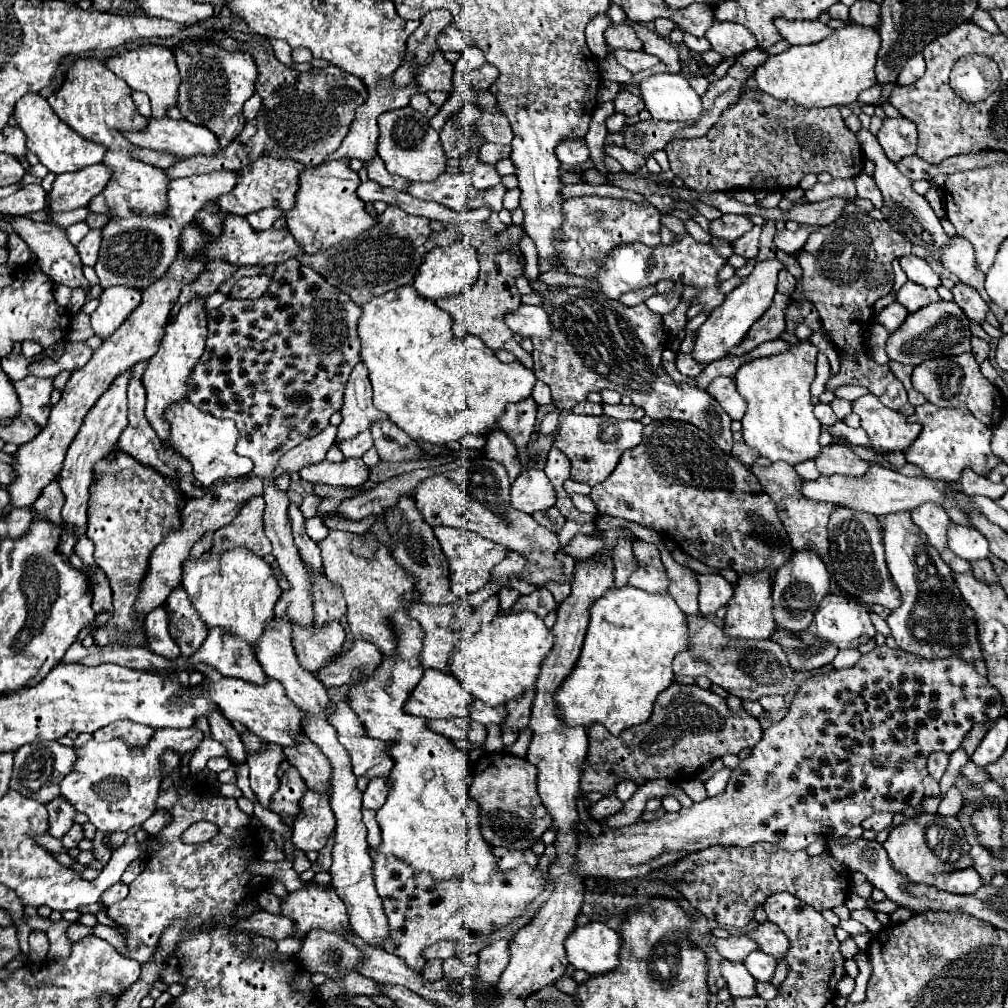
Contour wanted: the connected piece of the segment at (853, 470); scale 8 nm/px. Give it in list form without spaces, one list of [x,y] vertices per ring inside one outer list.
[[[829,443],[821,449],[821,455],[815,459],[817,469],[821,475],[853,475],[853,477],[863,477],[867,473],[869,463],[863,461],[851,445],[845,443]]]

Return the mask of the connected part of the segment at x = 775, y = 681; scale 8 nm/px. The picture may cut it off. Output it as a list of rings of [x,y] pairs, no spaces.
[[[703,615],[687,617],[691,647],[685,653],[679,653],[673,661],[675,675],[705,675],[711,683],[723,687],[731,695],[743,701],[759,701],[765,695],[785,697],[793,687],[793,677],[797,675],[791,669],[787,655],[779,643],[767,641],[729,641],[721,627],[707,621]]]

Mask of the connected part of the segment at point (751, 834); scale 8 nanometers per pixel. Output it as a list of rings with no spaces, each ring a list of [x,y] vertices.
[[[887,645],[883,647],[875,647],[871,653],[863,655],[857,665],[849,667],[849,669],[841,669],[841,671],[829,671],[825,675],[815,675],[807,681],[801,683],[799,691],[795,693],[787,715],[771,725],[769,729],[763,731],[763,739],[753,747],[753,753],[743,759],[731,773],[731,781],[725,789],[723,795],[719,797],[709,797],[701,803],[695,803],[691,809],[681,809],[679,813],[667,813],[661,819],[655,821],[639,821],[631,827],[621,827],[621,829],[605,829],[599,837],[583,837],[579,835],[579,849],[575,853],[575,869],[573,873],[579,873],[581,877],[605,877],[609,881],[615,879],[633,879],[633,877],[645,877],[651,871],[675,863],[679,859],[683,859],[689,853],[707,849],[711,845],[739,845],[739,847],[747,847],[753,845],[757,841],[769,841],[769,843],[777,843],[787,851],[799,851],[805,849],[807,845],[811,845],[813,841],[829,841],[835,837],[843,837],[851,827],[861,825],[867,817],[871,817],[877,811],[887,811],[887,813],[901,813],[909,807],[917,807],[921,803],[921,799],[925,797],[923,793],[923,777],[927,775],[927,757],[935,751],[955,751],[961,747],[963,737],[969,733],[969,729],[975,723],[985,723],[985,721],[995,721],[1001,717],[1001,709],[1003,709],[1003,701],[999,691],[987,681],[987,677],[981,677],[973,665],[967,665],[965,661],[961,661],[959,657],[949,657],[949,659],[923,659],[919,655],[913,653],[905,653],[905,655],[897,655],[895,651],[901,649],[889,649]]]

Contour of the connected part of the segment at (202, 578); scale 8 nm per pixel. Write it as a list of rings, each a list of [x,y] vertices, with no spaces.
[[[231,549],[219,555],[201,555],[201,559],[187,559],[183,563],[183,589],[189,593],[189,599],[193,603],[193,607],[197,609],[199,617],[205,621],[205,625],[209,629],[213,627],[221,627],[227,633],[241,637],[243,641],[247,641],[247,645],[251,645],[251,651],[257,649],[259,637],[263,635],[265,627],[269,625],[269,621],[273,621],[273,607],[281,597],[281,587],[277,585],[277,579],[271,573],[271,567],[257,555],[247,553],[247,549]]]

